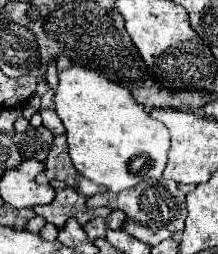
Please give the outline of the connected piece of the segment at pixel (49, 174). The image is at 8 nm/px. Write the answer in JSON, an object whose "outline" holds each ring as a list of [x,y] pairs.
{"outline":[[[55,136],[53,144],[51,144],[51,150],[47,154],[47,160],[45,160],[45,172],[43,174],[49,182],[51,180],[61,180],[83,196],[93,196],[93,194],[99,194],[99,192],[107,190],[105,186],[99,186],[99,184],[87,180],[85,176],[81,176],[75,170],[75,166],[71,164],[71,158],[67,154],[65,136]]]}

